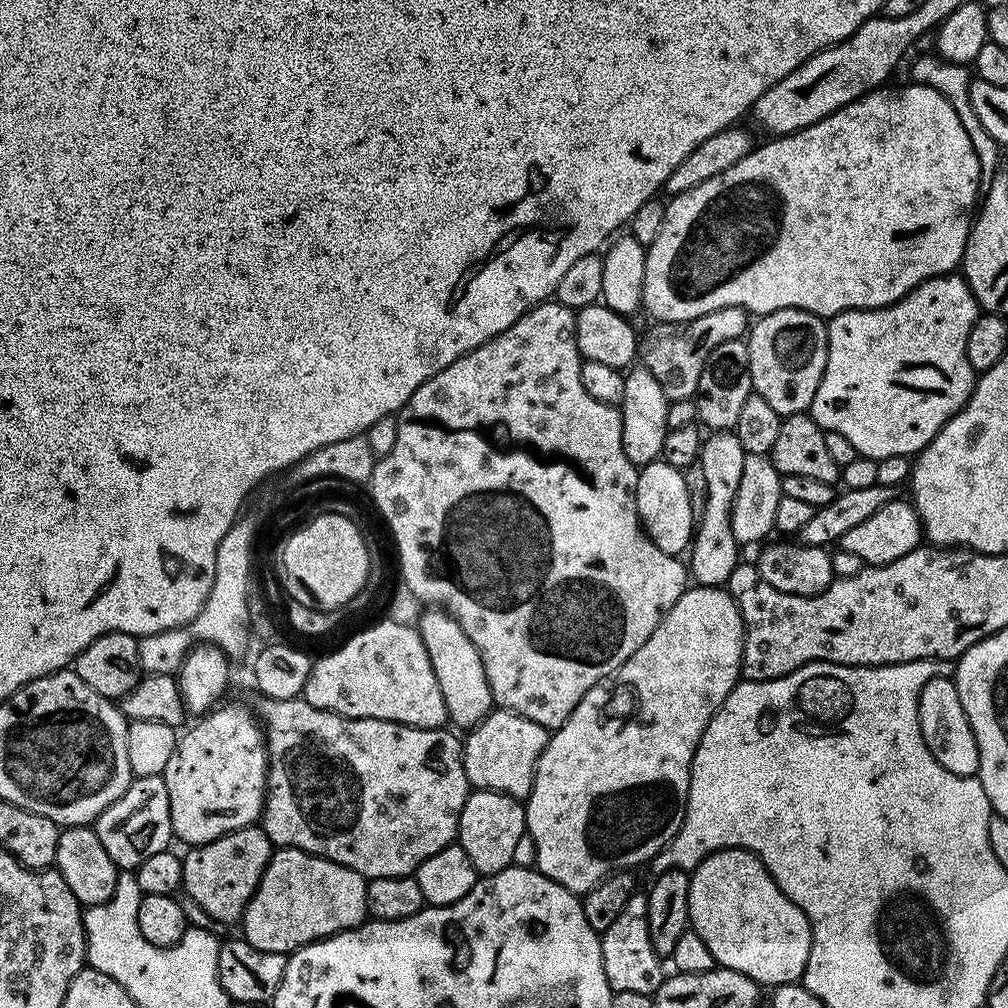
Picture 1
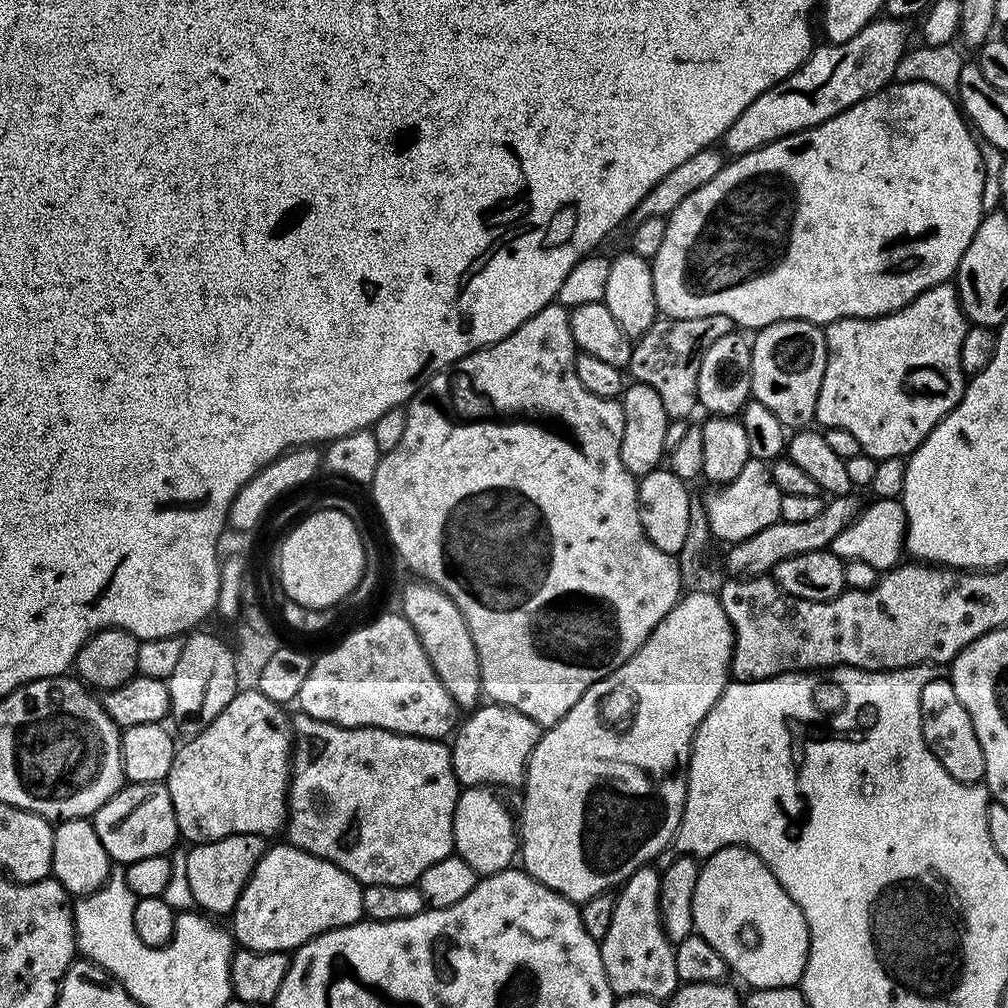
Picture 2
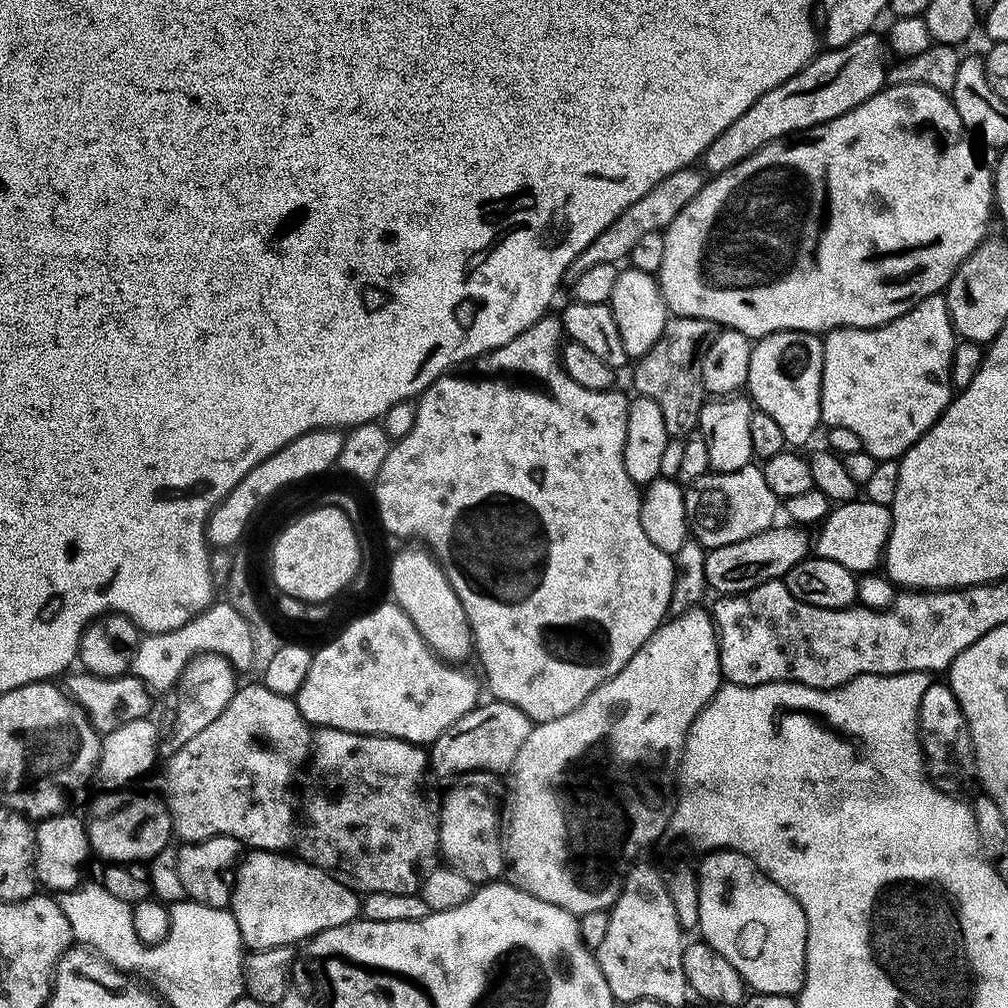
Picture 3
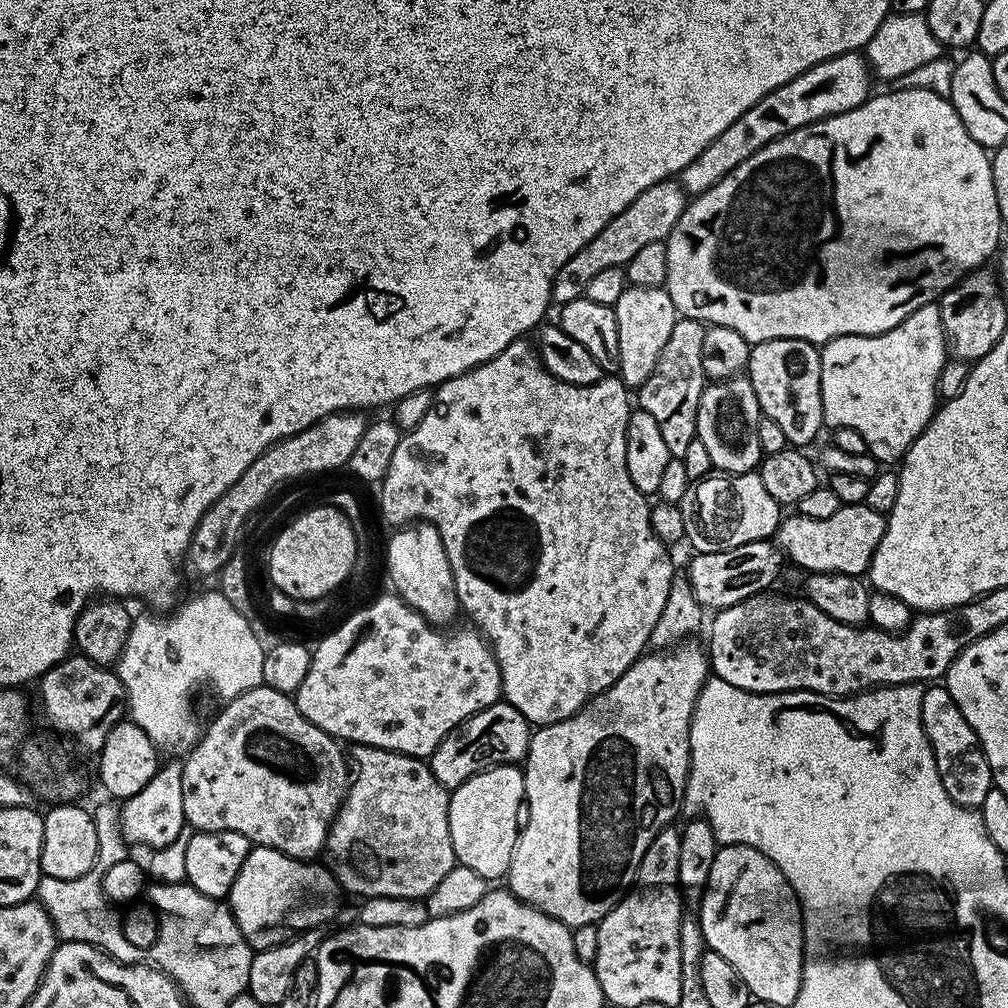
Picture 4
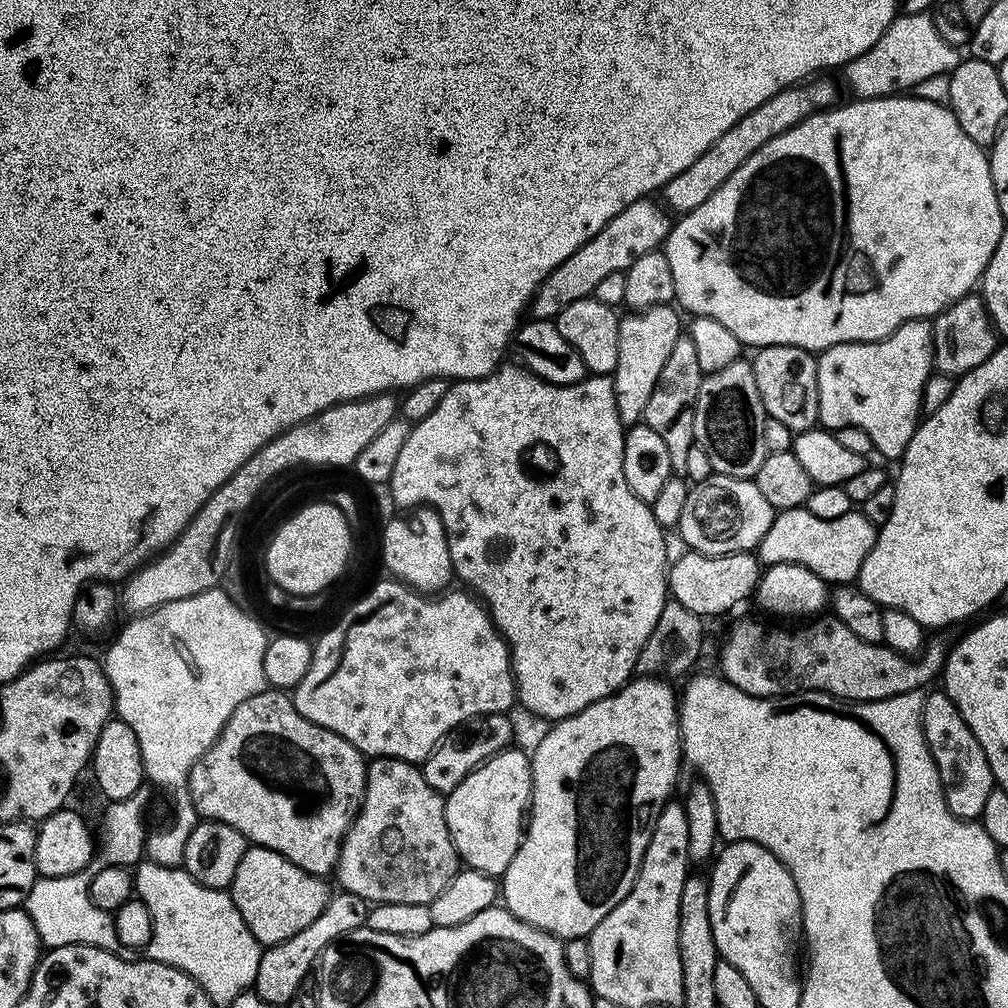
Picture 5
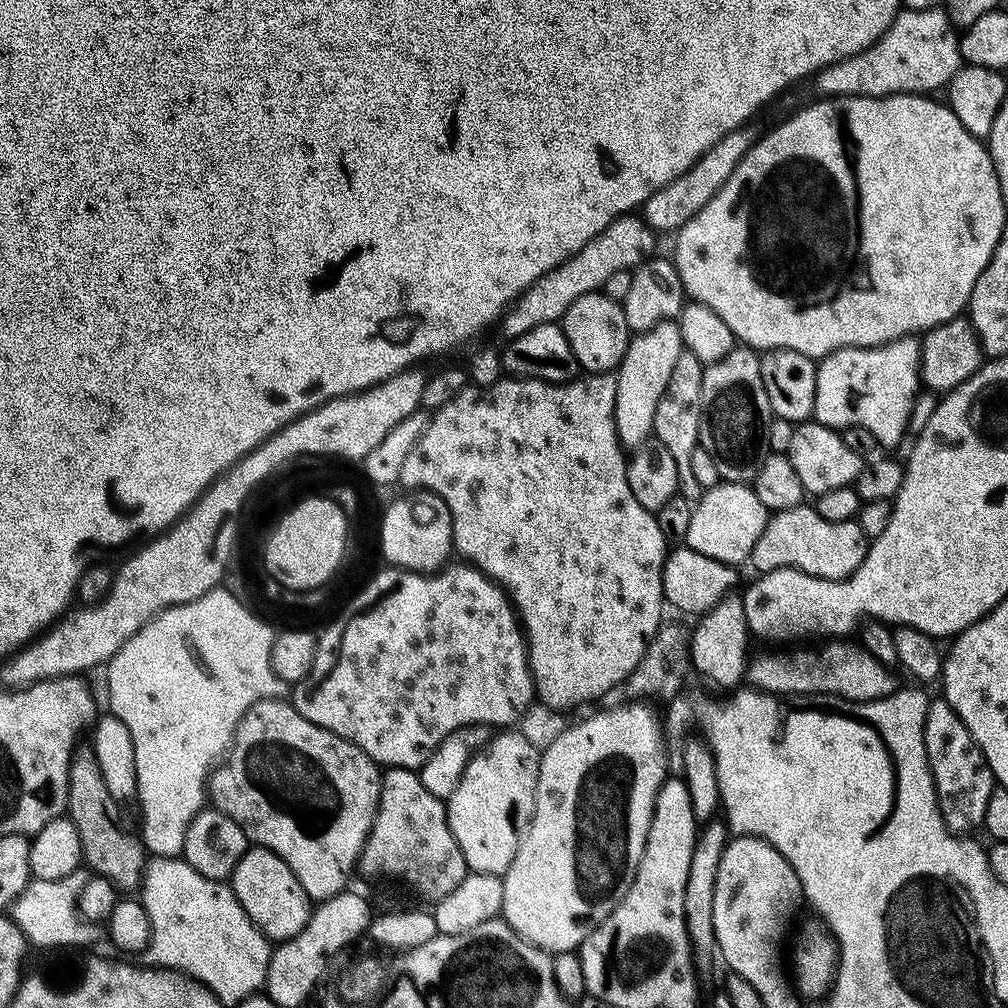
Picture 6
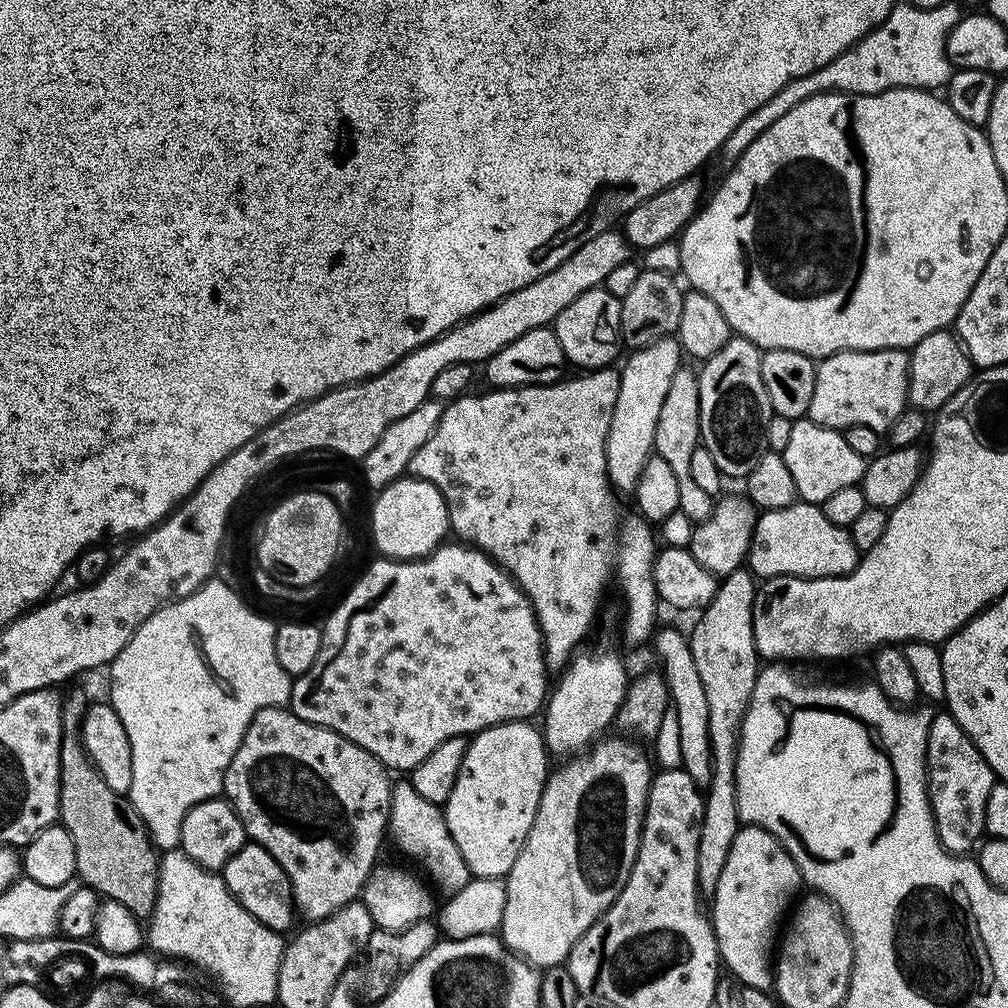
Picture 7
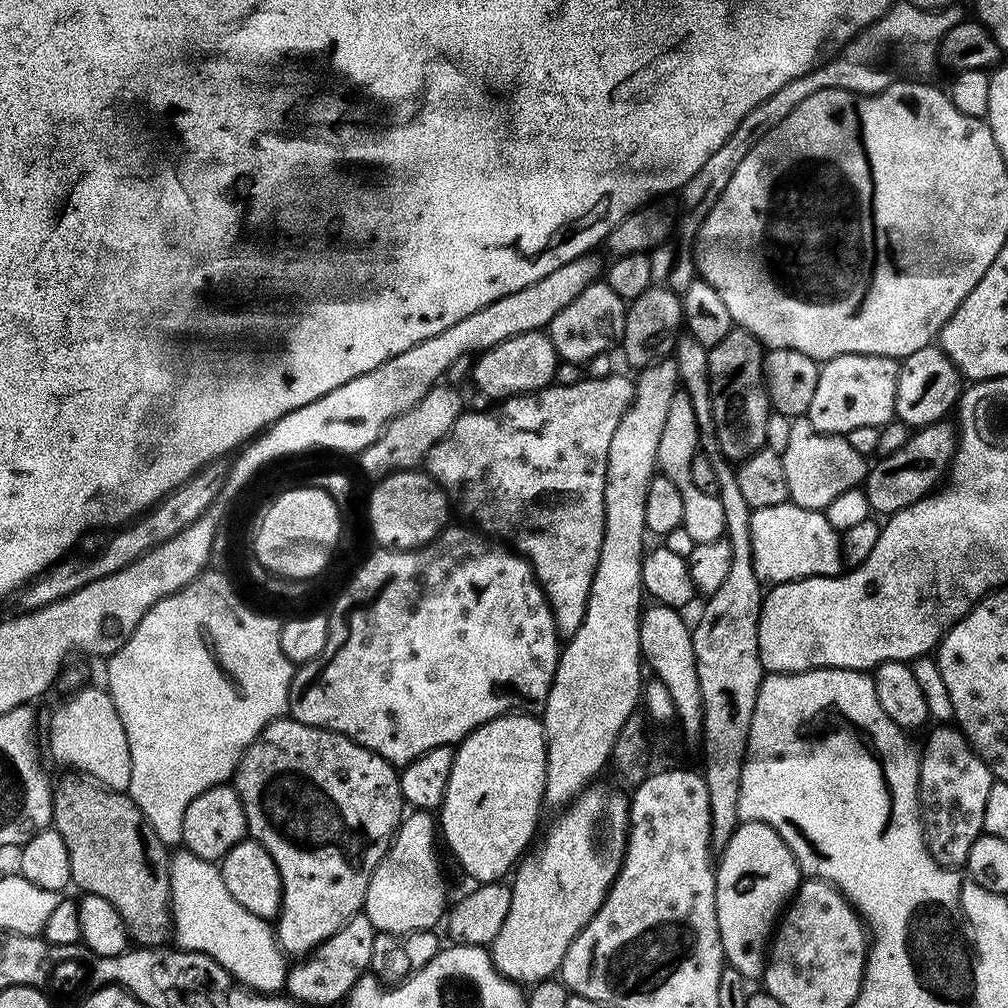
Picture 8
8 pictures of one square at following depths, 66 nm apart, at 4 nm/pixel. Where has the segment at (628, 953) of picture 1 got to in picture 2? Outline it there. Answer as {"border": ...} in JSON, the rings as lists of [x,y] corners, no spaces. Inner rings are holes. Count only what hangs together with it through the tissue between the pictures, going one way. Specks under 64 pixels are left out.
{"border":[[[652,866],[634,870],[634,874],[619,885],[614,899],[616,905],[610,926],[599,941],[602,966],[613,993],[616,996],[646,994],[661,1002],[667,1001],[675,994],[680,979],[674,970],[675,947],[666,938],[660,921],[660,872]]]}

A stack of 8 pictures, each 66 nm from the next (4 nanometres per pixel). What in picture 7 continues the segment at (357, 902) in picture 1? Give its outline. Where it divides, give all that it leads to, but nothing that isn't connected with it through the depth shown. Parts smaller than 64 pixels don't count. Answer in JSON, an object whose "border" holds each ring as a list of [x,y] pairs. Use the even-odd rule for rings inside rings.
{"border":[[[251,842],[244,845],[222,869],[224,885],[230,894],[248,911],[254,919],[270,930],[284,934],[298,913],[292,899],[292,887],[278,862],[261,844]]]}

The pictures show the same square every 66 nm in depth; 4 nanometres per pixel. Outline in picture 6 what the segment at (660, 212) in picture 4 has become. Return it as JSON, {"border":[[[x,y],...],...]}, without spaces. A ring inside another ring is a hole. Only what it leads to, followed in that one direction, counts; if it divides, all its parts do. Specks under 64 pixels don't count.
{"border":[[[639,215],[620,216],[606,230],[602,230],[582,250],[578,250],[570,258],[566,258],[558,266],[554,266],[542,278],[535,280],[518,299],[513,300],[502,317],[505,337],[521,336],[526,330],[534,330],[534,326],[546,326],[563,321],[566,310],[582,298],[587,292],[599,292],[613,274],[635,269],[653,255],[657,237]]]}

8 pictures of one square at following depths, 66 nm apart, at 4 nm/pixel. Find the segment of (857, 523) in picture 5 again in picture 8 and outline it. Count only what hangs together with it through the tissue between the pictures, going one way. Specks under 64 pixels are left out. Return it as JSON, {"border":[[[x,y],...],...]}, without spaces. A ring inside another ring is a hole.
{"border":[[[794,503],[757,508],[750,522],[750,543],[754,574],[761,585],[785,584],[791,580],[805,580],[811,576],[839,576],[845,571],[844,555],[840,549],[840,533],[826,522],[823,511],[815,512]]]}

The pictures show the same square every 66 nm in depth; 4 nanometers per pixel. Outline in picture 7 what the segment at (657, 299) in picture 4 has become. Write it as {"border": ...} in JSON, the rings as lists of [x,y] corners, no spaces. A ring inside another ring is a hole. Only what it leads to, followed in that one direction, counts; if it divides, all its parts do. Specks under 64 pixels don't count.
{"border":[[[676,338],[656,340],[647,348],[638,348],[631,353],[632,357],[625,362],[624,368],[619,369],[620,389],[618,398],[614,402],[614,414],[610,418],[610,430],[606,438],[606,466],[608,467],[608,482],[617,493],[635,493],[636,483],[642,474],[642,466],[646,466],[648,457],[653,455],[656,443],[654,442],[654,430],[658,430],[658,414],[662,410],[662,401],[666,399],[666,393],[670,391],[670,382],[674,374],[682,367],[682,349],[680,341]]]}

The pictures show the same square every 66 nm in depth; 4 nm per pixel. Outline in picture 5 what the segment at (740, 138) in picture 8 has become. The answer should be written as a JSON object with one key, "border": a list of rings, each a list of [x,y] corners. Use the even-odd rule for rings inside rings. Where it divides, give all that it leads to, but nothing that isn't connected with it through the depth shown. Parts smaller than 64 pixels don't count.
{"border":[[[928,12],[900,14],[866,54],[844,65],[842,75],[853,97],[895,96],[914,89],[926,78],[949,75],[961,59],[958,48],[942,38]]]}

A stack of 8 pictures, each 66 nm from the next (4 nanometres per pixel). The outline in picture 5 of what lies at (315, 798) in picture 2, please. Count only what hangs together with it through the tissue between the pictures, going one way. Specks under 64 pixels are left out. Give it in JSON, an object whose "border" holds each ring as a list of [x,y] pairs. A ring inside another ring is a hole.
{"border":[[[376,758],[368,764],[368,781],[364,787],[364,801],[360,804],[360,810],[356,813],[356,819],[348,828],[344,840],[340,844],[340,853],[336,859],[334,869],[334,877],[340,883],[339,887],[350,894],[358,894],[358,898],[367,900],[369,905],[389,904],[390,902],[414,902],[415,904],[429,904],[434,902],[434,898],[438,898],[438,894],[442,894],[442,890],[446,890],[446,886],[450,886],[450,882],[456,877],[457,872],[461,871],[462,861],[454,842],[448,833],[446,826],[446,818],[444,817],[445,797],[441,793],[436,792],[430,782],[426,782],[423,771],[417,765],[406,762],[405,760],[390,760],[387,758]]]}

